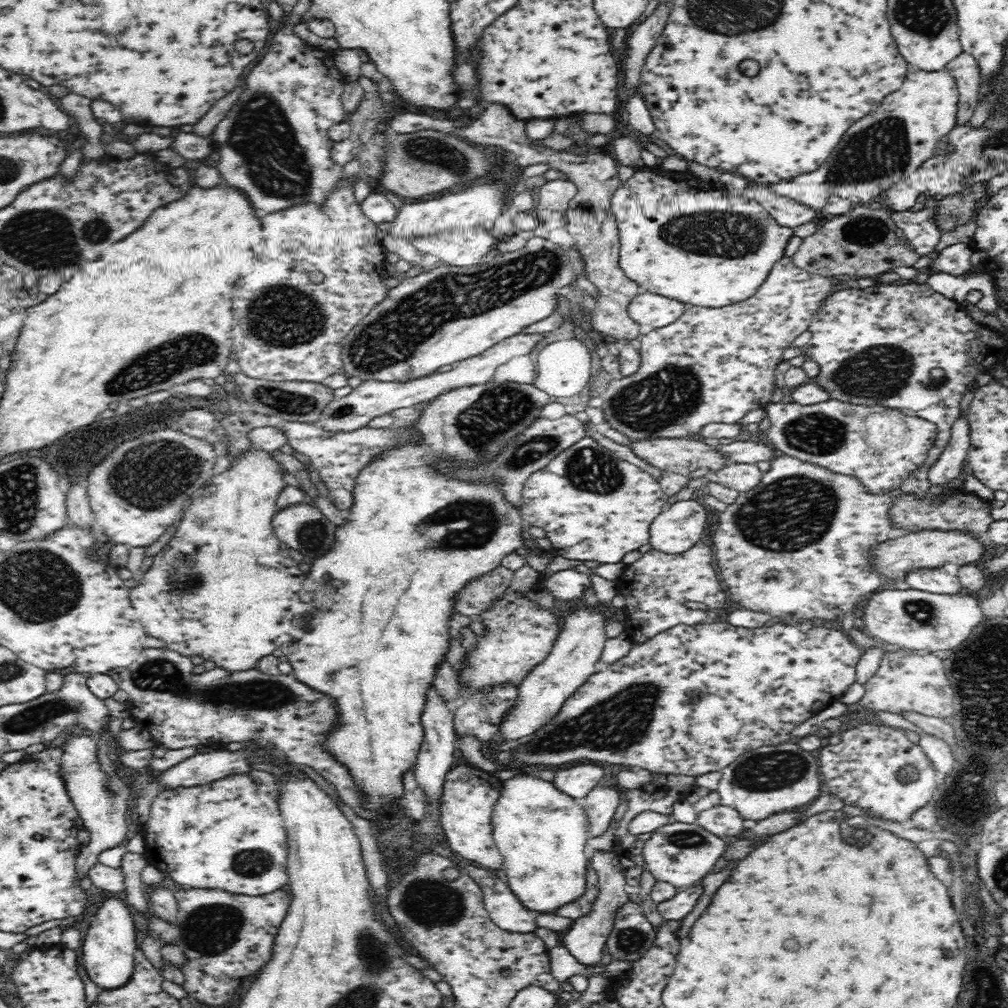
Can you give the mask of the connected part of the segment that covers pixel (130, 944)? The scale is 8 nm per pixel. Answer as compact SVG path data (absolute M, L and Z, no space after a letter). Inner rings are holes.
M111 896L102 902L89 924L79 953L90 980L102 989L120 988L132 977L134 953L139 943L137 918L128 903L125 904L120 897Z

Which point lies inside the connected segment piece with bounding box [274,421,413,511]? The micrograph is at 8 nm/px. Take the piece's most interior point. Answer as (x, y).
(338, 456)

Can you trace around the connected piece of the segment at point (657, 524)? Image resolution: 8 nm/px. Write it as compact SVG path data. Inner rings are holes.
M683 500L673 504L668 511L661 512L650 524L649 543L651 548L666 554L682 554L690 550L704 530L706 511L696 500Z

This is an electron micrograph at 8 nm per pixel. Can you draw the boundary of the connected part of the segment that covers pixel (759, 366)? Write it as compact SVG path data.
M784 256L778 260L777 263L774 263L766 280L758 287L754 296L750 296L750 298L746 300L741 300L740 302L722 308L686 306L684 314L682 314L678 320L675 320L668 326L654 328L651 332L642 336L639 349L639 353L641 354L639 370L635 374L622 376L620 379L614 378L614 380L609 383L607 389L601 394L604 402L602 402L600 408L604 413L605 422L608 423L612 429L632 439L633 442L636 440L658 440L662 438L670 440L688 440L699 437L702 428L706 428L708 424L740 424L740 419L746 416L748 412L762 409L769 404L770 398L772 398L772 391L775 387L776 366L783 360L782 354L784 354L784 350L796 340L797 336L800 336L802 332L806 332L806 330L809 329L816 311L822 306L822 303L828 296L837 289L834 283L835 281L831 277L820 276L819 274L814 274L794 266L794 263L790 261L790 257Z

